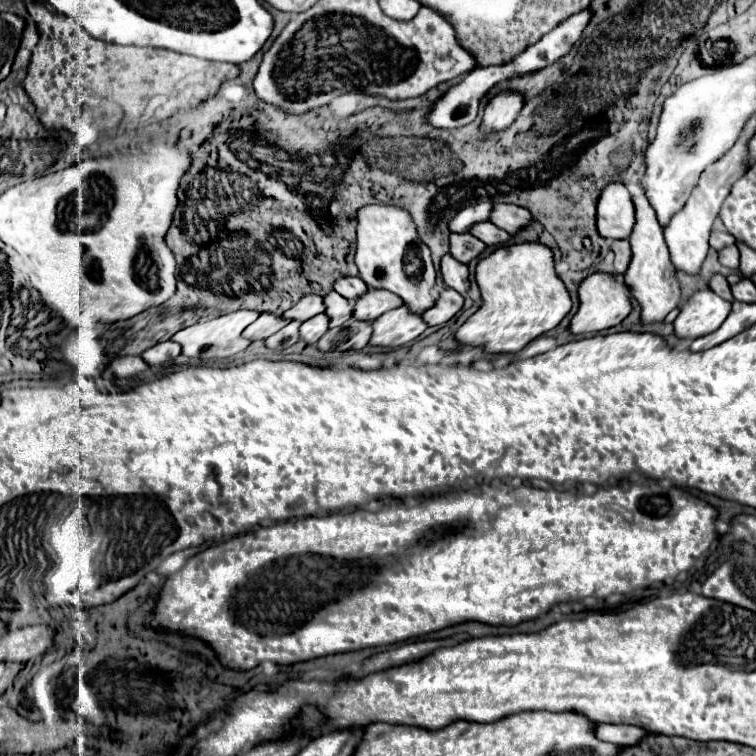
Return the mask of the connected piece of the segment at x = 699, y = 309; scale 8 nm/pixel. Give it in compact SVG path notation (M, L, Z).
M710 288L698 290L682 306L678 318L674 320L674 330L678 338L690 336L698 338L714 332L730 314L730 302L720 298Z

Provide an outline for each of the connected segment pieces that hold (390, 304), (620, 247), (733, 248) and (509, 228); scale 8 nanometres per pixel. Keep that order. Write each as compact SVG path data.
M368 290L362 294L354 304L354 318L358 320L376 320L384 312L398 308L402 304L402 298L398 294L392 294L388 290Z
M614 240L612 252L614 252L614 270L618 274L624 274L630 264L630 254L632 254L628 240Z
M736 244L723 248L718 252L719 262L730 269L737 269L740 262L740 253Z
M496 204L494 212L490 214L490 222L498 228L514 234L530 220L530 212L516 204Z

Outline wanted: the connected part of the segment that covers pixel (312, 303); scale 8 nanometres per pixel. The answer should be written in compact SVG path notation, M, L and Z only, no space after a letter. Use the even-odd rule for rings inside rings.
M306 294L306 296L302 296L298 300L298 304L294 304L290 310L286 310L284 316L288 320L300 320L300 322L304 322L304 320L308 320L308 318L320 314L320 312L324 312L324 300L322 300L322 296L318 296L318 294Z

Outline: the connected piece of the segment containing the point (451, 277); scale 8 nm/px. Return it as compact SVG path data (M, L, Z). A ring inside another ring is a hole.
M446 254L446 256L442 258L442 268L440 268L440 272L442 272L444 282L446 282L450 288L458 290L460 294L466 294L466 292L468 292L470 282L468 282L468 266L466 266L466 264L462 264L462 262L458 262L456 258L452 258L450 254Z

